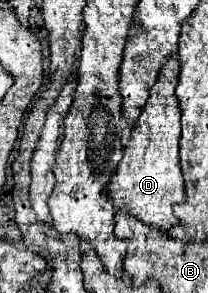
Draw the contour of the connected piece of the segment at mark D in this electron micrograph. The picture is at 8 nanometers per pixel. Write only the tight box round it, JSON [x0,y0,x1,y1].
[106,57,184,231]

